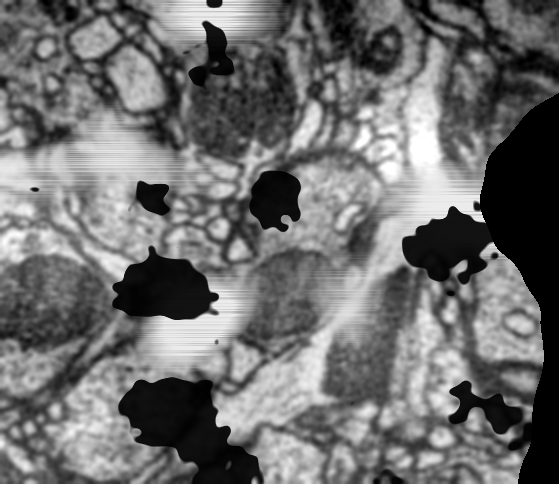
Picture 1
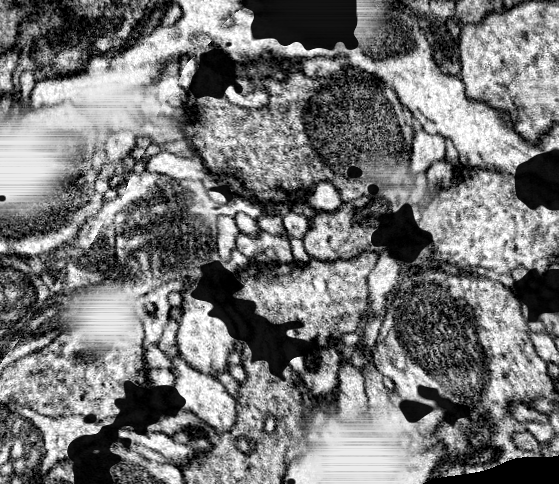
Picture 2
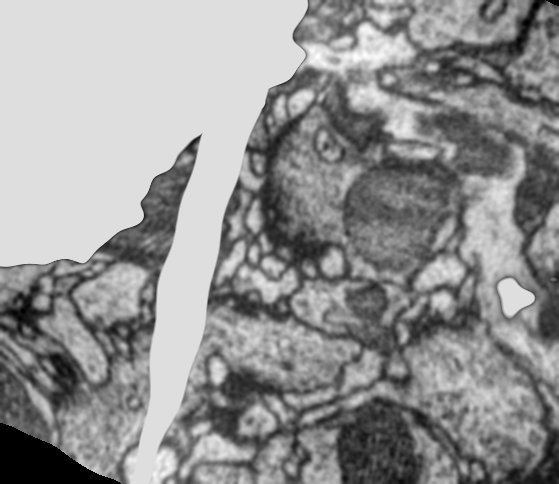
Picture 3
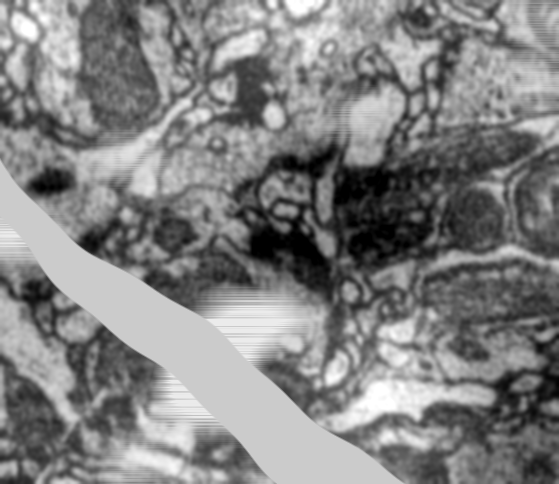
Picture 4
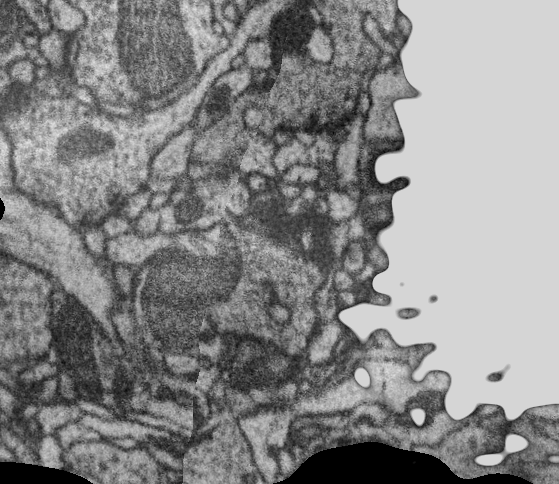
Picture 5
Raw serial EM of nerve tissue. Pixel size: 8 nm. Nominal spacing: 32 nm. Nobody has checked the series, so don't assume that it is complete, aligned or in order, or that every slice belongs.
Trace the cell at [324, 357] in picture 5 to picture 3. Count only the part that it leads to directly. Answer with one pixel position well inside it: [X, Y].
[298, 102]

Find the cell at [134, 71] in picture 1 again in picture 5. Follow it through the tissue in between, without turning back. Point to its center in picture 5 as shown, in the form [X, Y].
[397, 92]

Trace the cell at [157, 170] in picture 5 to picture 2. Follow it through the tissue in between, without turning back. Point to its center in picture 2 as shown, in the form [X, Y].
[381, 280]

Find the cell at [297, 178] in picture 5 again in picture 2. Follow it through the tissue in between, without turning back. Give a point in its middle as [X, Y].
[271, 223]

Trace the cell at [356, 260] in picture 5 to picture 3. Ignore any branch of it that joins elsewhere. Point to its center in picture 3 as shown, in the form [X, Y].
[259, 163]

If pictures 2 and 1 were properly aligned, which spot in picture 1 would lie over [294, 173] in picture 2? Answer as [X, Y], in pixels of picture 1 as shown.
[272, 235]

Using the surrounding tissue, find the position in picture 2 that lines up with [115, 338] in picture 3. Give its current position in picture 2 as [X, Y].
[229, 367]

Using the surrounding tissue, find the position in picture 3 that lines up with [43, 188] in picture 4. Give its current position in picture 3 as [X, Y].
[468, 396]

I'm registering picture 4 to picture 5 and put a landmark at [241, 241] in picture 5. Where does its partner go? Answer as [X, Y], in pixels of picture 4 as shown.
[252, 280]

